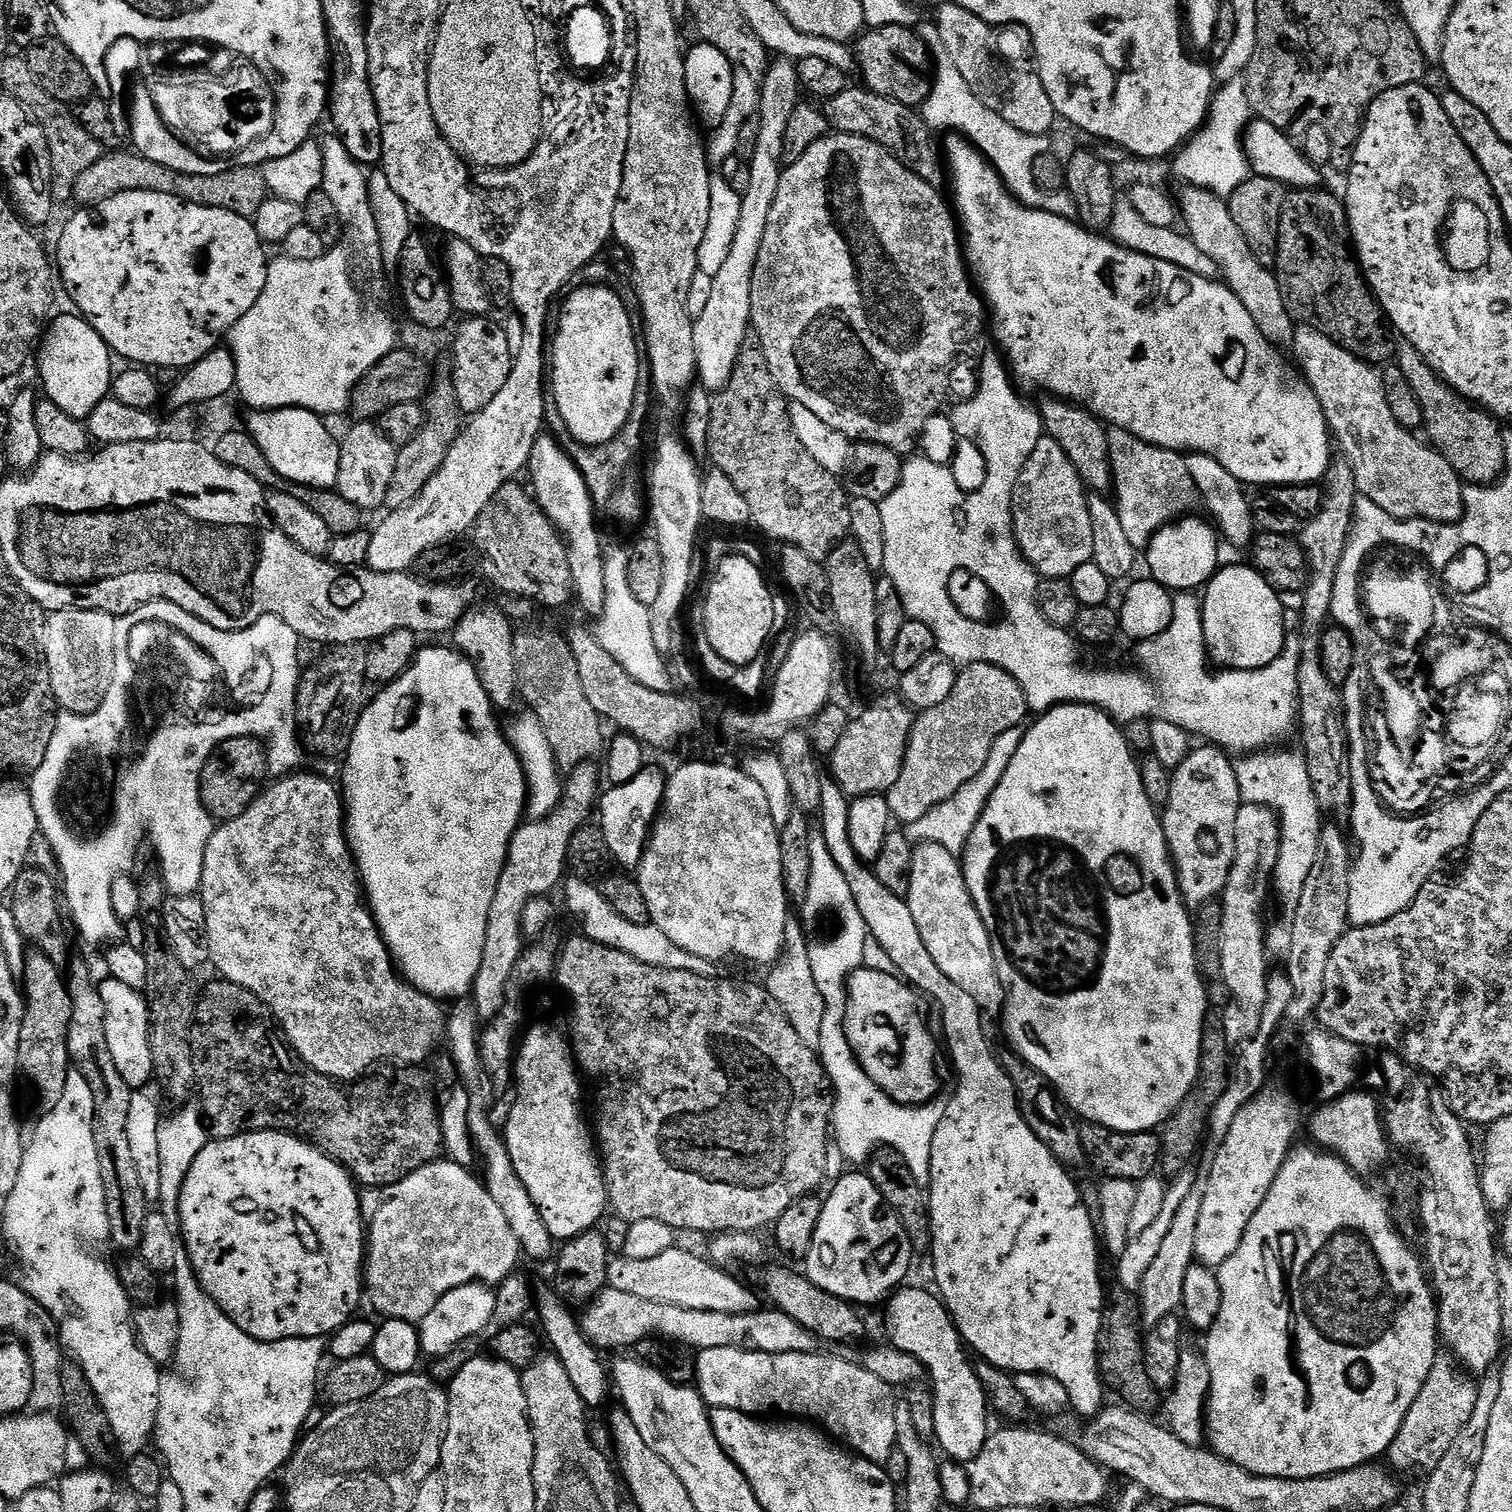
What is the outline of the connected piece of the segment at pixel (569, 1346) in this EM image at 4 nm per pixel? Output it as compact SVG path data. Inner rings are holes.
M537 1285L534 1290L534 1308L547 1345L549 1342L553 1355L556 1355L562 1362L570 1382L574 1385L574 1390L578 1391L578 1396L582 1398L585 1407L592 1408L592 1406L602 1405L608 1396L608 1388L610 1392L608 1370L606 1366L604 1368L598 1356L600 1355L599 1349L586 1339L577 1317L574 1314L572 1316L569 1305L557 1295L551 1285L549 1287Z

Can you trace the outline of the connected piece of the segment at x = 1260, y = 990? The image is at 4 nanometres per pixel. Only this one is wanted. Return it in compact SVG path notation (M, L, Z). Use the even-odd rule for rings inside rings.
M1244 804L1234 818L1234 862L1226 882L1222 906L1222 984L1228 987L1232 1001L1223 1005L1222 1019L1226 1042L1243 1046L1258 1034L1262 1026L1262 1010L1268 1001L1270 957L1265 948L1266 921L1260 917L1264 903L1270 898L1270 881L1279 858L1280 820L1277 813L1261 805Z

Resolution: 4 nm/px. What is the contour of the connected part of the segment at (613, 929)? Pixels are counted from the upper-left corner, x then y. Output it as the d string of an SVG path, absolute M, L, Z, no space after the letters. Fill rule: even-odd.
M575 874L569 875L562 884L562 893L570 913L574 914L581 922L583 935L600 945L610 946L611 949L622 950L631 957L638 958L647 965L658 966L664 969L686 970L698 973L699 976L716 976L717 965L713 961L698 958L689 951L682 950L680 946L667 938L666 934L654 923L632 923L618 914L614 906L606 902L603 891L589 879L581 878Z

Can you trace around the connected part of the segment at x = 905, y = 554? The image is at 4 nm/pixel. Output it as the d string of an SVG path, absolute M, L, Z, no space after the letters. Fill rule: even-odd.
M916 454L913 455L911 458L904 460L904 469L902 470L902 478L900 479L900 484L896 487L894 490L894 494L890 494L887 498L884 500L879 501L880 505L880 513L882 514L882 526L884 527L884 533L886 534L886 558L884 559L884 567L882 569L883 575L886 577L887 580L890 582L894 582L894 586L898 590L898 594L902 598L902 606L904 607L904 614L905 617L909 620L917 620L918 622L926 622L926 626L930 626L934 630L934 638L936 639L936 652L939 653L941 656L945 656L948 661L950 661L952 664L955 664L957 666L967 666L970 664L993 664L994 666L998 666L1002 670L1006 670L1010 673L1011 676L1015 678L1015 680L1018 682L1018 686L1022 686L1022 690L1024 691L1024 697L1026 698L1026 702L1028 703L1029 709L1033 713L1036 714L1043 714L1049 710L1055 709L1057 704L1089 704L1090 706L1094 706L1095 708L1100 708L1104 713L1106 713L1108 716L1112 717L1113 720L1117 722L1127 722L1132 721L1134 719L1146 719L1149 721L1158 720L1162 722L1169 722L1173 723L1174 726L1180 726L1184 730L1188 732L1188 734L1194 738L1202 737L1206 740L1206 742L1209 742L1211 745L1214 745L1215 747L1221 747L1224 751L1235 755L1236 754L1242 754L1244 752L1252 752L1254 750L1258 750L1260 748L1264 748L1280 739L1282 739L1284 736L1288 735L1290 730L1292 731L1295 729L1297 720L1298 720L1298 709L1299 709L1299 696L1297 694L1297 684L1286 684L1284 682L1284 676L1297 676L1297 666L1300 664L1300 654L1299 654L1299 641L1297 639L1292 640L1292 638L1287 639L1284 643L1284 648L1280 652L1279 657L1274 660L1271 664L1269 664L1266 667L1259 668L1258 670L1250 670L1250 671L1234 671L1232 669L1223 669L1223 670L1214 670L1213 673L1210 672L1210 656L1208 653L1208 649L1205 646L1205 632L1204 632L1204 613L1202 611L1202 604L1199 599L1195 595L1192 594L1180 594L1177 595L1174 599L1174 618L1170 622L1170 626L1164 631L1164 633L1161 634L1161 636L1156 636L1152 640L1148 640L1148 664L1152 664L1152 668L1156 668L1156 676L1153 676L1151 674L1148 674L1146 672L1140 673L1139 671L1136 672L1107 672L1104 668L1083 668L1082 665L1080 665L1080 656L1078 653L1076 653L1076 647L1078 647L1077 641L1074 639L1073 633L1069 631L1069 629L1066 628L1059 628L1058 626L1054 626L1050 622L1046 622L1046 618L1042 618L1042 614L1038 610L1038 606L1036 605L1036 586L1038 583L1038 573L1035 568L1032 567L1031 564L1028 563L1027 560L1024 559L1024 553L1021 552L1020 547L1016 544L1016 533L1012 530L1012 495L1014 494L1014 490L1010 490L1010 493L1004 492L1004 506L1002 506L1002 510L998 510L998 512L994 512L994 514L984 514L984 516L950 516L948 514L948 510L942 510L942 508L936 508L938 504L936 504L936 492L928 492L928 470L930 470L930 466L928 466L928 459L923 454ZM961 568L964 572L969 572L972 576L977 576L978 579L981 580L982 583L984 583L984 592L986 595L989 596L990 599L992 599L992 604L996 608L1001 608L1002 611L1004 611L1005 620L996 620L992 624L992 620L990 617L987 616L986 613L980 612L978 614L974 612L970 612L966 610L964 607L960 606L958 600L958 596L954 589L948 588L948 583L952 580L952 575L955 574L956 571Z

